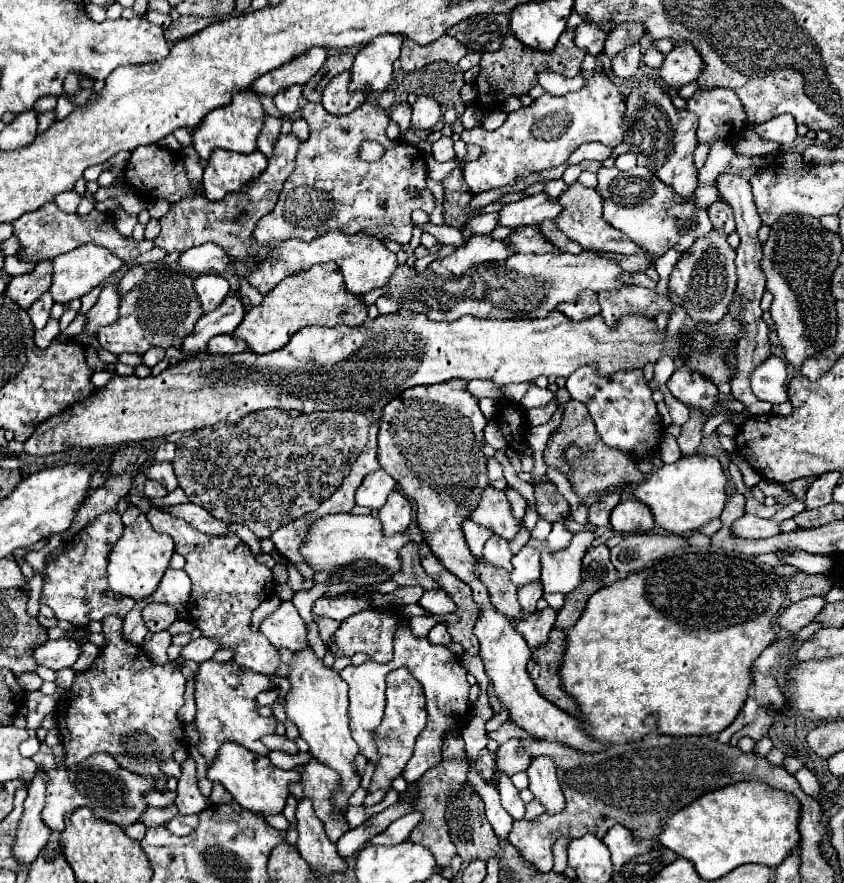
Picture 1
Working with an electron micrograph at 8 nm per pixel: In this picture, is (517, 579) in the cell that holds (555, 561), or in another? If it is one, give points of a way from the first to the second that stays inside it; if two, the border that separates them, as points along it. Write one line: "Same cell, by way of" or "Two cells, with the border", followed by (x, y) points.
Two cells, with the border (527, 544), (533, 546), (534, 548), (537, 548), (541, 552), (542, 557), (540, 579)

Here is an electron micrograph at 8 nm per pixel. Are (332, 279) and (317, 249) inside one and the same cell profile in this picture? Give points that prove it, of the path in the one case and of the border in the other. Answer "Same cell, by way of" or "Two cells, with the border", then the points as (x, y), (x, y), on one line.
Two cells, with the border (264, 295), (288, 276), (293, 276), (319, 263), (335, 262), (342, 271), (345, 287), (348, 289), (348, 292), (362, 297)

